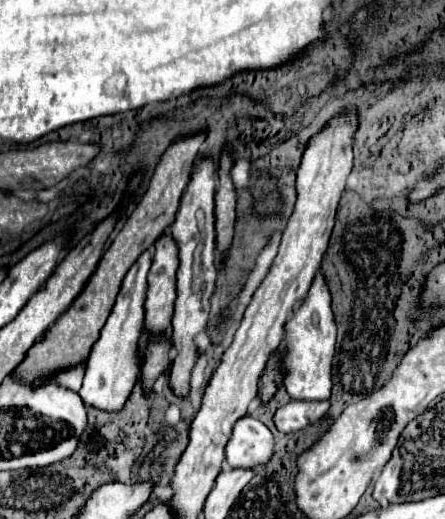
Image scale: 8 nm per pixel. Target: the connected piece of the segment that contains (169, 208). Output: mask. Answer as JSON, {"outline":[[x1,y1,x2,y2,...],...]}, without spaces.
{"outline":[[197,131,191,135,179,135,161,155,157,169,149,181,149,189,147,193,141,197,141,201,137,203,135,211,129,215,129,219,125,221,123,229,117,233,115,241,111,243,111,247,107,249,107,253,103,255,99,267,95,269,95,273,89,277,85,289,81,291,81,295,75,299,75,303,49,327,49,333,45,335,43,341,37,341,27,357,23,359,23,363,17,367,17,375,19,381,25,385,37,385,37,383,47,383,47,375,51,375,55,369,65,369,69,365,77,365,79,361,85,361,93,343,99,337,101,327,105,325,115,297,121,289,123,277,129,271,129,267,135,263,135,259,139,257,139,253,143,253,147,247,151,247,155,243,155,239,159,237,159,233,163,233,175,219,175,213,179,209,179,199,189,183,189,175,193,171,193,161,197,157,197,151,201,149,203,141,205,141,207,133,205,131]]}

